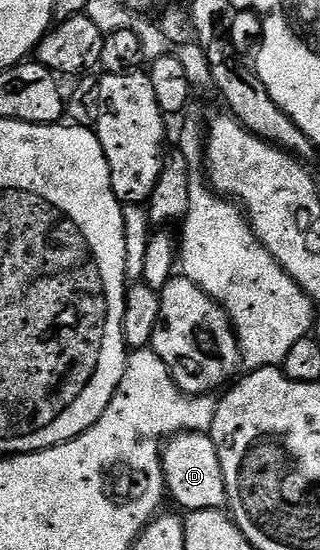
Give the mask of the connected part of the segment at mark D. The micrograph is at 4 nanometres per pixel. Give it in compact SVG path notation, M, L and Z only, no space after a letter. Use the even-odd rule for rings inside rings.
M184 431L171 436L162 447L164 485L170 499L185 512L221 510L227 504L228 490L222 473L222 461L214 449L211 434L203 431Z

